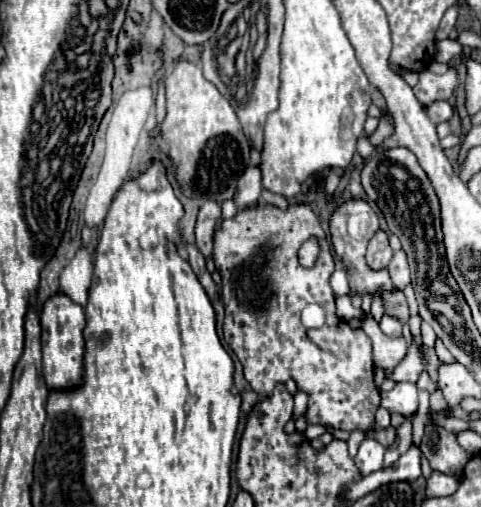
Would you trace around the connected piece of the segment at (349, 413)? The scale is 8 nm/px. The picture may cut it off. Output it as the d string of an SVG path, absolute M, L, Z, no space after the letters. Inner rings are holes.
M259 204L257 208L243 208L231 220L223 220L221 228L215 228L213 234L213 260L215 266L221 268L223 278L223 304L225 304L225 322L223 322L223 336L229 348L233 348L235 356L243 364L243 372L251 388L261 394L269 396L277 382L287 382L293 378L297 388L309 394L307 418L309 424L325 424L341 430L365 430L367 436L381 442L385 448L395 442L395 428L387 430L373 430L375 412L379 408L379 392L373 384L373 358L371 358L371 340L359 328L351 330L347 322L335 316L333 292L331 292L330 278L335 270L335 261L330 240L323 232L319 218L307 204L293 204L287 210L279 210L269 204ZM317 236L321 242L321 256L313 268L303 268L297 260L299 246L309 238ZM307 304L319 304L327 320L321 328L305 328L301 322L301 312Z

